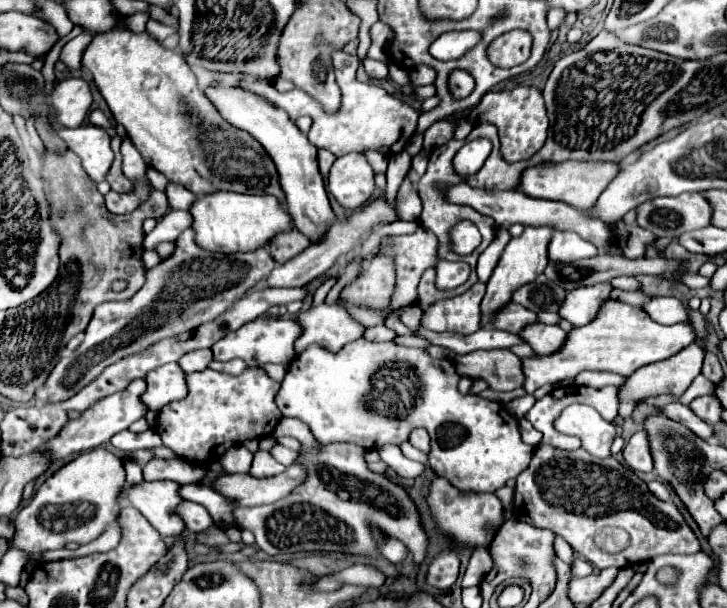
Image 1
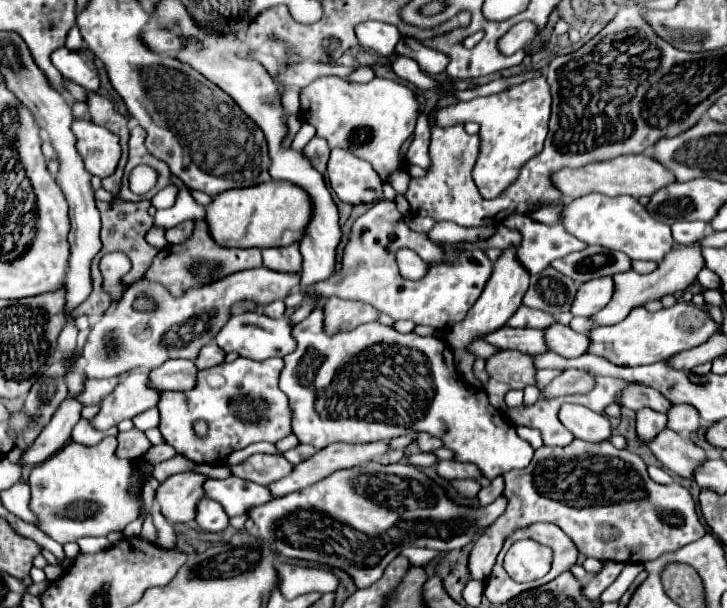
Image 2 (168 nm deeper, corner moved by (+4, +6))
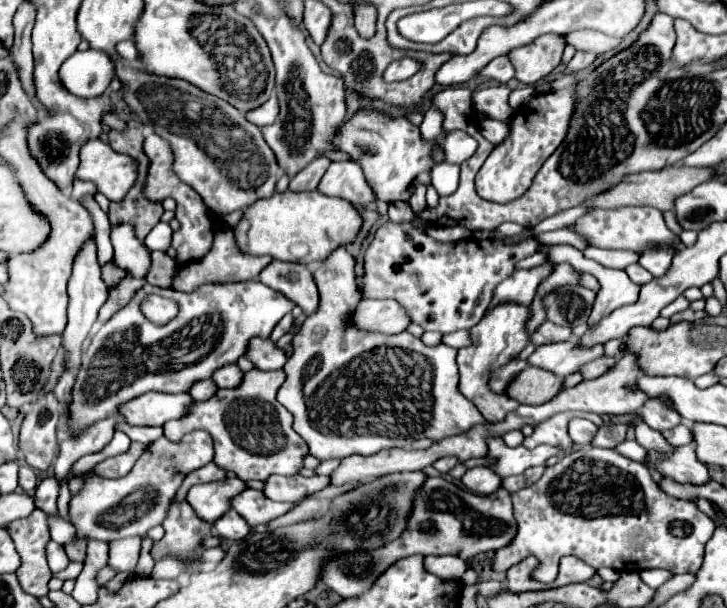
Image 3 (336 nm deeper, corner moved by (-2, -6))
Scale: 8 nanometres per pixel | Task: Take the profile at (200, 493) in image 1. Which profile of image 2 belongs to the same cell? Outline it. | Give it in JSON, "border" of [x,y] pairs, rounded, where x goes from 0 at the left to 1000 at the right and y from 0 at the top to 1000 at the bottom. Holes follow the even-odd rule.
{"border":[[[316,783],[311,789],[283,789],[281,813],[297,822],[316,852],[341,842],[341,836],[352,829],[374,822],[374,813],[363,799],[355,799],[325,783]]]}

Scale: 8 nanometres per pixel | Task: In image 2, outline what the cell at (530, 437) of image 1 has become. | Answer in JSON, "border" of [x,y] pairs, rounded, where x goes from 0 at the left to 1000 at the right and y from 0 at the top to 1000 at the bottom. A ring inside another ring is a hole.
{"border":[[[711,701],[710,709],[711,714],[718,722],[726,725],[736,740],[747,732],[747,724],[743,709],[722,701]]]}

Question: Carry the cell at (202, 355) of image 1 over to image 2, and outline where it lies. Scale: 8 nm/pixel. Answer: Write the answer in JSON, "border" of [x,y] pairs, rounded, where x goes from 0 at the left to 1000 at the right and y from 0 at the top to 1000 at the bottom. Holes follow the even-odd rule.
{"border":[[[289,563],[289,566],[283,566],[283,569],[272,579],[272,586],[267,589],[267,599],[270,599],[272,609],[281,609],[281,605],[289,605],[289,602],[305,599],[305,595],[308,595],[308,586],[311,586],[311,582],[303,579],[303,572],[297,572],[294,563]]]}

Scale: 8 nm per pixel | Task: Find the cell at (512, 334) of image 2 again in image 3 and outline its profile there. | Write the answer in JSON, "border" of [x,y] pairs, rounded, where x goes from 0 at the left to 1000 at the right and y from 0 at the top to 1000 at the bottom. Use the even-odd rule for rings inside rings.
{"border":[[[790,559],[773,566],[751,566],[740,569],[729,586],[729,599],[740,605],[751,605],[757,612],[768,612],[768,618],[779,622],[790,612],[798,612],[809,595],[831,586],[831,569],[823,566],[817,572],[790,572]]]}

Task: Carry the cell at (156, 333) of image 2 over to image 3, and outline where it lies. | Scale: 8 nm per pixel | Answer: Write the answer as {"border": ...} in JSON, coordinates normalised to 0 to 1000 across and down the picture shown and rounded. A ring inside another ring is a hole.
{"border":[[[349,461],[325,464],[325,467],[278,467],[278,474],[261,484],[245,480],[237,474],[226,477],[226,474],[201,467],[195,477],[187,480],[187,487],[179,493],[173,507],[162,510],[124,556],[124,572],[118,572],[118,579],[113,582],[113,599],[110,599],[105,632],[99,638],[99,651],[94,661],[96,717],[110,717],[121,701],[132,697],[140,688],[149,688],[149,681],[157,681],[162,674],[162,664],[171,664],[201,645],[231,645],[231,648],[259,645],[267,628],[292,622],[292,615],[300,605],[327,595],[327,589],[341,579],[341,566],[347,556],[369,556],[374,539],[382,533],[382,526],[391,516],[396,516],[402,507],[404,500],[399,500],[393,487]],[[204,484],[217,484],[217,487],[245,497],[245,516],[239,520],[239,526],[234,526],[226,536],[209,533],[193,513],[193,500]]]}

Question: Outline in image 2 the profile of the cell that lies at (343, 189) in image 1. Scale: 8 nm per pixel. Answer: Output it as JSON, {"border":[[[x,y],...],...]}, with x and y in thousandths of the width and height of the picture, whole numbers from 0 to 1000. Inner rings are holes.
{"border":[[[459,243],[454,250],[448,289],[470,332],[509,336],[525,326],[525,293],[506,266],[484,257],[484,250]]]}

